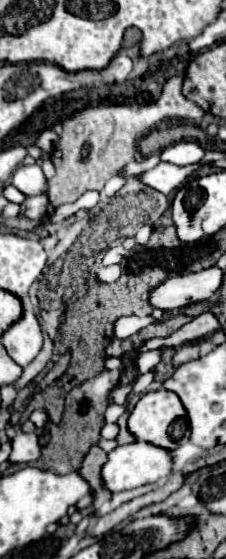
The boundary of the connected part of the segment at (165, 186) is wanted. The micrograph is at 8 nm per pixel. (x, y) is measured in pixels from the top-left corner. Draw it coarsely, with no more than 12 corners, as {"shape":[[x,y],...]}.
{"shape":[[161,162],[143,174],[147,186],[171,194],[201,162],[177,166]]}

